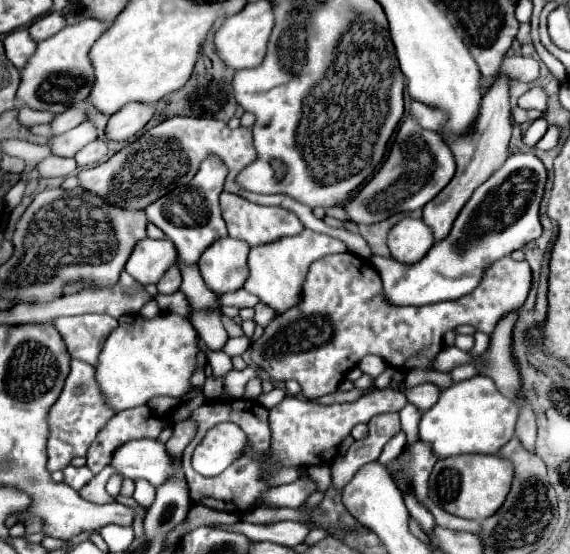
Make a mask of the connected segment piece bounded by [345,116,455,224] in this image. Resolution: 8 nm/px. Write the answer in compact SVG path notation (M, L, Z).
M407 116L399 126L381 170L345 204L345 210L355 224L375 224L397 212L413 212L433 200L451 182L453 174L455 158L441 134L423 130L413 116Z

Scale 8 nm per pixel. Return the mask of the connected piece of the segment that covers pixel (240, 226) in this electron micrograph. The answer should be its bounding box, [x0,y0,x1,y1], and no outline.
[221,192,303,246]

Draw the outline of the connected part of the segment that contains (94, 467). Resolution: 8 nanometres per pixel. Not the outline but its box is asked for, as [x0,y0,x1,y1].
[87,406,163,474]

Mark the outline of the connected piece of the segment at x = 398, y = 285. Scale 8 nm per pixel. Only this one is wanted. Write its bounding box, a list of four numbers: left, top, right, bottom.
[371,152,547,306]

